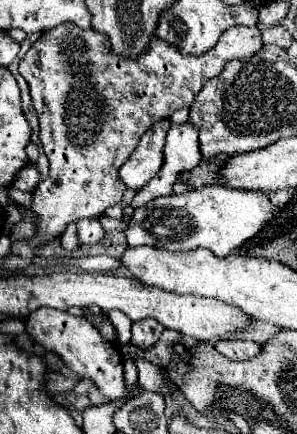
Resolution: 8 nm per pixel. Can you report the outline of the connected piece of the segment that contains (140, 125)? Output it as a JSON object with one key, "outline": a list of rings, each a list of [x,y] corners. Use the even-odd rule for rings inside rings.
{"outline":[[[60,23],[58,27],[54,27],[54,29],[50,29],[50,31],[44,31],[44,33],[40,35],[40,39],[30,47],[30,51],[28,51],[28,53],[24,55],[24,59],[20,61],[20,75],[22,75],[22,77],[28,81],[28,85],[30,85],[32,105],[34,105],[36,115],[38,115],[38,119],[40,119],[40,141],[42,141],[44,153],[46,153],[46,157],[48,157],[48,161],[50,161],[50,173],[48,173],[48,177],[38,185],[38,189],[34,191],[34,201],[32,201],[32,209],[34,209],[34,213],[38,213],[38,225],[36,225],[36,229],[38,229],[38,233],[40,233],[40,239],[36,239],[36,243],[52,241],[52,239],[56,239],[60,233],[64,233],[64,229],[66,229],[68,223],[78,221],[78,219],[82,219],[82,217],[98,217],[98,215],[102,215],[108,207],[120,203],[120,199],[122,199],[122,195],[124,195],[124,191],[126,191],[126,185],[124,185],[124,181],[120,179],[118,171],[120,171],[120,167],[128,161],[128,157],[132,155],[132,151],[138,147],[142,133],[148,131],[148,127],[152,127],[152,123],[154,123],[156,119],[170,117],[170,115],[172,115],[176,109],[180,109],[180,107],[190,107],[190,103],[194,101],[196,93],[204,87],[206,79],[218,77],[228,61],[252,57],[252,55],[258,53],[260,49],[262,49],[260,31],[258,31],[256,27],[242,27],[242,25],[226,29],[226,31],[220,35],[218,43],[216,43],[210,51],[206,51],[206,53],[202,53],[202,55],[184,55],[178,47],[174,47],[174,45],[170,45],[170,43],[158,39],[156,35],[152,35],[148,49],[146,49],[144,53],[140,53],[136,59],[126,59],[126,57],[116,55],[116,53],[112,51],[110,39],[108,39],[106,35],[102,35],[100,31],[94,31],[94,29],[82,29],[82,27],[78,27],[76,23]]]}

